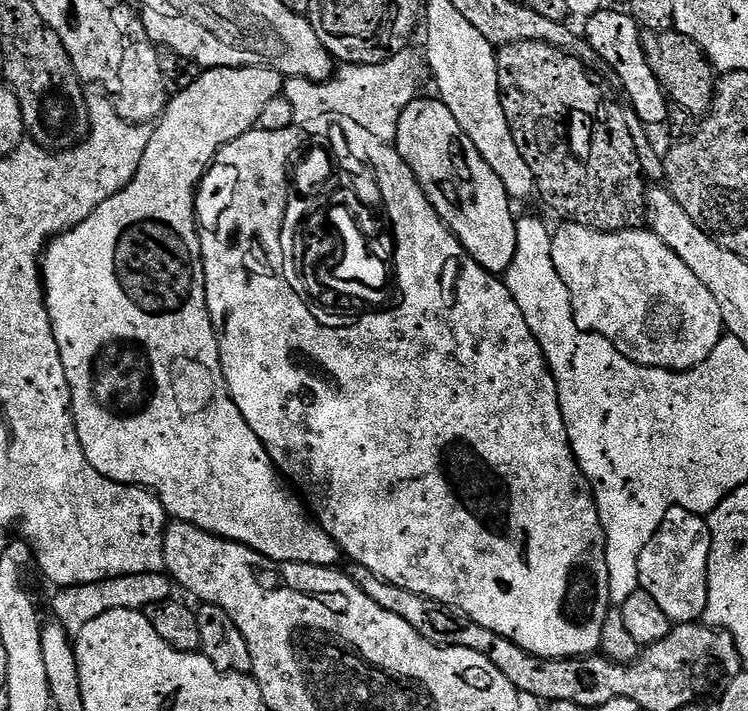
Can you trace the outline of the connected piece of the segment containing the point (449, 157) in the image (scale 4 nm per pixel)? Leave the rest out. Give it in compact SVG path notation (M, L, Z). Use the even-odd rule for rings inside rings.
M417 98L402 110L402 118L398 122L398 134L394 146L400 151L400 156L410 166L412 173L418 178L426 198L434 206L434 210L442 218L442 222L462 242L462 246L486 271L493 274L507 272L510 262L514 260L516 249L516 221L517 217L512 216L513 201L508 195L506 186L502 186L502 178L486 166L486 158L474 150L474 142L466 138L462 126L450 114L448 107L439 98L423 100Z

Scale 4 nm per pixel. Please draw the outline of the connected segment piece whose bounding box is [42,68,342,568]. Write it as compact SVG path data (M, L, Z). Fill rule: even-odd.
M214 68L201 71L189 88L175 93L169 99L162 115L155 121L150 146L146 146L146 154L142 154L142 162L132 181L118 194L106 198L106 202L102 202L102 206L98 206L98 210L94 210L90 218L86 218L69 232L61 232L59 236L53 236L48 241L42 257L42 279L44 300L48 304L54 338L58 342L58 354L62 354L62 366L66 366L66 382L72 395L72 417L78 430L78 442L82 442L82 450L90 466L94 466L98 474L114 482L134 484L138 488L146 488L156 493L173 521L193 524L210 534L221 536L223 540L245 544L258 554L283 564L313 564L319 568L330 568L339 565L339 560L342 560L340 548L334 538L330 538L330 534L326 534L326 530L316 523L309 509L302 503L301 497L282 479L281 473L270 458L267 446L261 442L258 434L254 434L254 430L250 430L246 418L242 418L238 406L234 406L230 398L230 390L222 374L220 339L216 336L216 328L212 325L208 313L204 259L200 249L200 230L196 222L196 190L212 161L216 159L216 153L234 138L251 132L256 127L258 114L262 114L270 98L281 95L284 81L285 77L272 68Z

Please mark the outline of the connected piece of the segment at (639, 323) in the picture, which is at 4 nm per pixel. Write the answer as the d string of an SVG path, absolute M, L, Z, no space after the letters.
M564 222L561 225L560 229L552 232L554 270L558 270L558 274L562 274L562 282L566 282L566 290L570 290L572 317L583 332L593 332L606 338L623 356L630 358L635 364L641 364L647 368L668 368L671 372L689 372L702 362L706 362L706 358L712 353L714 346L718 346L721 336L725 335L724 315L718 302L714 302L714 294L710 294L710 290L706 290L706 286L702 286L702 282L698 282L694 270L690 270L690 266L686 266L686 262L682 262L682 258L678 258L678 254L674 254L674 250L666 247L662 238L658 238L656 233L651 230L639 232L641 229L636 226L623 232L599 232L571 222Z

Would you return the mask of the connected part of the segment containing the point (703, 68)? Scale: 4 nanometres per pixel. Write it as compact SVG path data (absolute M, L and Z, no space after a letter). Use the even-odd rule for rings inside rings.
M675 30L671 32L644 32L640 37L642 50L654 78L658 78L664 87L664 95L673 105L695 118L703 117L712 108L712 99L716 93L718 73L708 60L707 51L701 41L692 40Z

